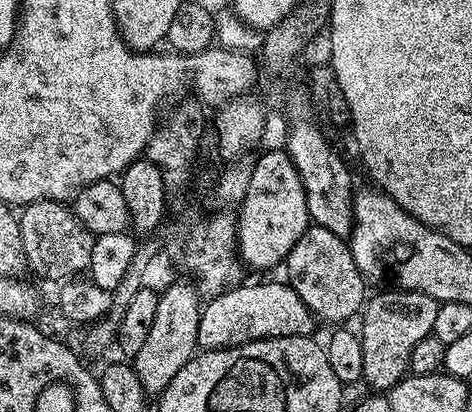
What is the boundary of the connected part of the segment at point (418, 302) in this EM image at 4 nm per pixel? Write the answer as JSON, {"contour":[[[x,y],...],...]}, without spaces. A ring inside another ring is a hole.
{"contour":[[[382,289],[379,295],[371,294],[361,312],[362,327],[360,334],[364,345],[365,386],[381,393],[397,385],[406,378],[410,369],[412,348],[424,337],[428,337],[436,325],[437,299],[428,297],[419,291],[399,291]]]}

